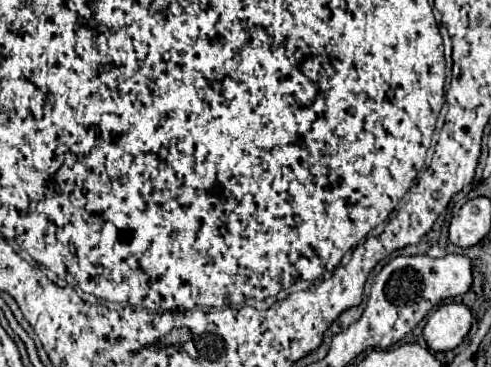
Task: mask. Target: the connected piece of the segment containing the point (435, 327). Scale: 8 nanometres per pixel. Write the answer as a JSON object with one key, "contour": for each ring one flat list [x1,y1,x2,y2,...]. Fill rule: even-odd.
{"contour":[[445,303,433,311,425,323,423,337,433,351,451,351,455,349,473,323,471,311,463,303]]}

